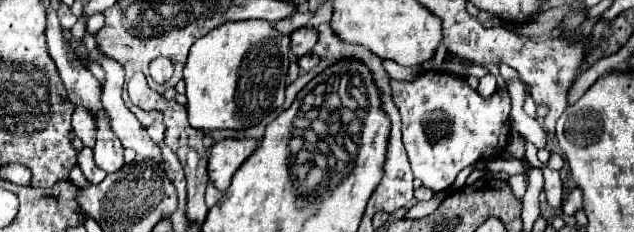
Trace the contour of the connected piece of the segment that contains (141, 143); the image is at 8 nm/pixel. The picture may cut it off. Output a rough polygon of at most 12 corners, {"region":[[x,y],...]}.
{"region":[[85,32],[83,68],[99,64],[105,72],[101,104],[123,148],[161,162],[159,146],[125,106],[125,70],[97,48],[97,36]]}

